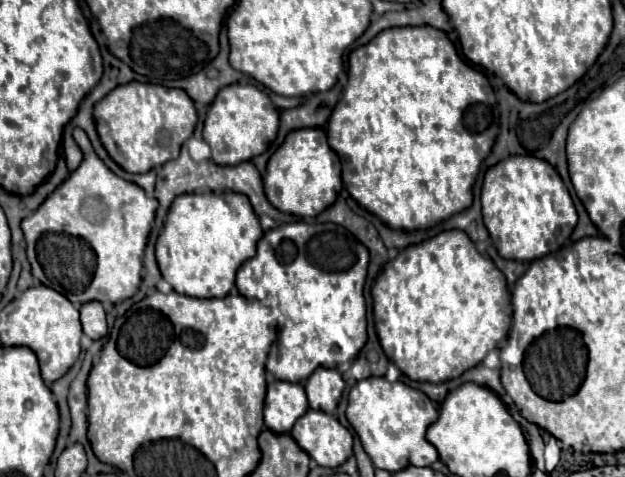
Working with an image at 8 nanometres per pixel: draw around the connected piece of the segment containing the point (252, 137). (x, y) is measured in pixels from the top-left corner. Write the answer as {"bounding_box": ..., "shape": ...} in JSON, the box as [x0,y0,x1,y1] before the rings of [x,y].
{"bounding_box":[203,84,279,166],"shape":[[[231,84],[225,86],[213,104],[209,106],[203,138],[211,146],[211,160],[219,166],[235,166],[247,162],[267,150],[267,146],[277,138],[279,132],[279,112],[265,92],[253,84]]]}

